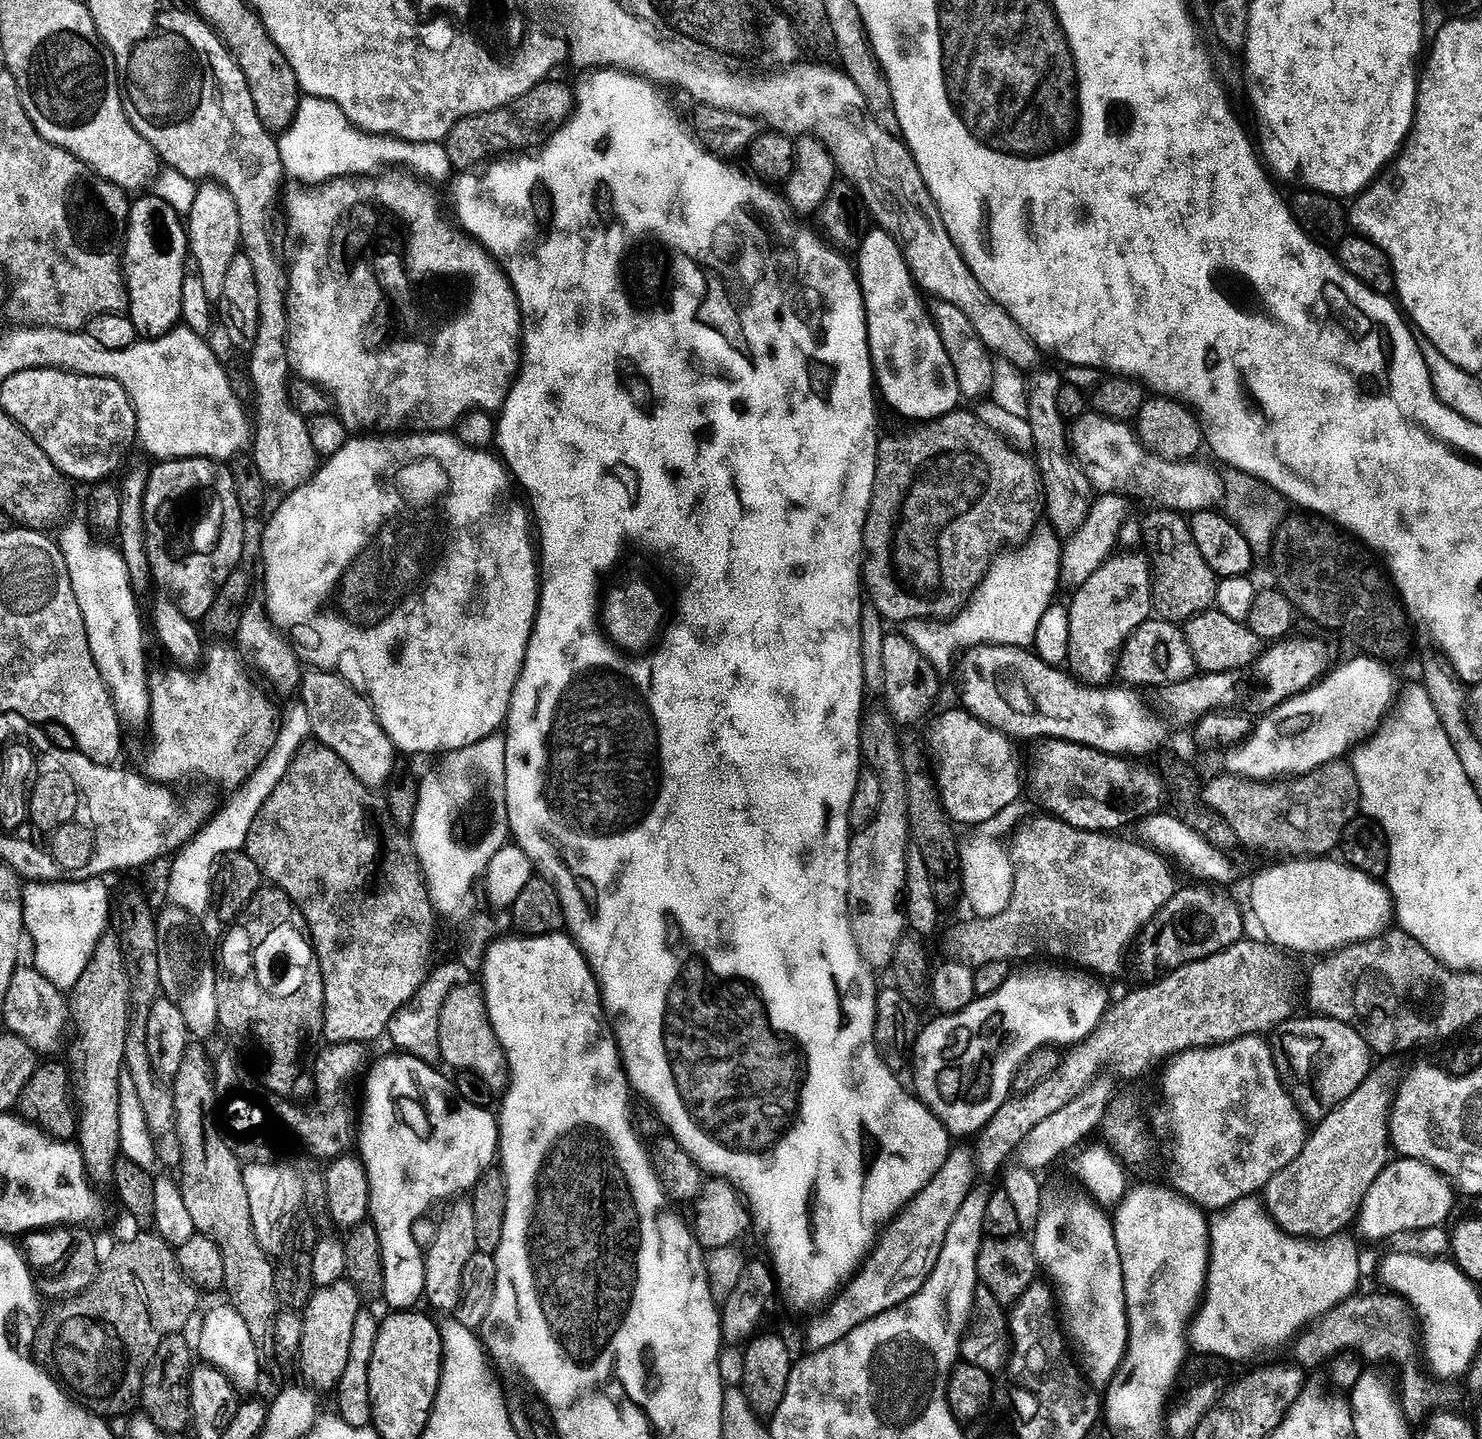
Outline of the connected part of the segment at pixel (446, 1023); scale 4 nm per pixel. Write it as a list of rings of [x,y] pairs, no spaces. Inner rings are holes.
[[[461,982],[452,989],[442,1006],[438,1022],[440,1059],[457,1070],[467,1070],[480,1078],[492,1094],[500,1094],[508,1086],[508,1063],[504,1051],[492,1029],[492,1023],[485,1009],[484,990],[479,983]]]

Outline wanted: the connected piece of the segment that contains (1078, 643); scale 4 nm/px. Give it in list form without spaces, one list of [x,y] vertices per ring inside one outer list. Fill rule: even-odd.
[[[1128,552],[1125,556],[1112,555],[1101,568],[1090,574],[1090,578],[1086,578],[1082,587],[1071,593],[1072,604],[1067,605],[1067,667],[1075,679],[1089,686],[1108,686],[1113,683],[1124,644],[1130,634],[1134,634],[1134,630],[1138,630],[1138,626],[1142,626],[1142,622],[1153,615],[1152,565],[1149,557],[1141,552]]]

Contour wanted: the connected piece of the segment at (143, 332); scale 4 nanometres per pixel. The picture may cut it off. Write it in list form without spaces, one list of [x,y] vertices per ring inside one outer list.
[[[155,194],[131,205],[126,239],[122,244],[122,271],[128,285],[128,310],[137,337],[158,339],[181,323],[184,263],[189,263],[185,221],[170,205]]]

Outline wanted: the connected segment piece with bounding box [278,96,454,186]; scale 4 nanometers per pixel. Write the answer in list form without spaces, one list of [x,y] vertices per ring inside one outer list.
[[[304,96],[301,99],[294,122],[282,133],[278,143],[285,173],[296,179],[293,181],[304,186],[315,186],[339,178],[358,178],[363,174],[372,174],[379,164],[403,166],[429,182],[448,179],[451,181],[454,176],[454,166],[443,143],[409,144],[406,140],[369,134],[350,123],[334,102],[317,96]]]

